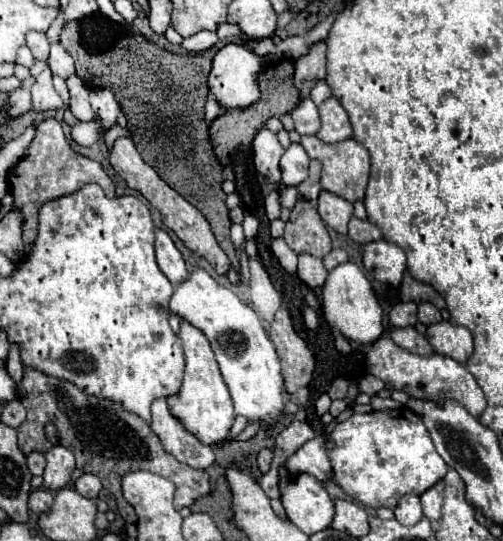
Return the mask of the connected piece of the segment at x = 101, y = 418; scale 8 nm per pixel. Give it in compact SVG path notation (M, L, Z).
M23 366L23 378L17 384L19 400L27 408L25 422L17 428L19 436L19 448L23 454L29 452L47 452L53 442L45 434L45 426L53 424L59 432L59 444L73 450L77 458L77 468L83 468L83 472L95 474L101 478L101 484L117 498L119 514L127 524L137 522L137 514L129 502L125 502L121 494L121 478L133 470L147 470L153 474L159 474L163 478L169 478L175 484L175 508L181 510L183 506L191 506L197 498L209 494L211 484L205 470L191 468L187 464L177 462L171 454L165 452L161 440L157 434L149 428L147 422L143 422L137 414L127 412L121 404L105 398L87 396L83 406L75 406L79 402L77 388L63 390L63 380L47 376L31 366Z

